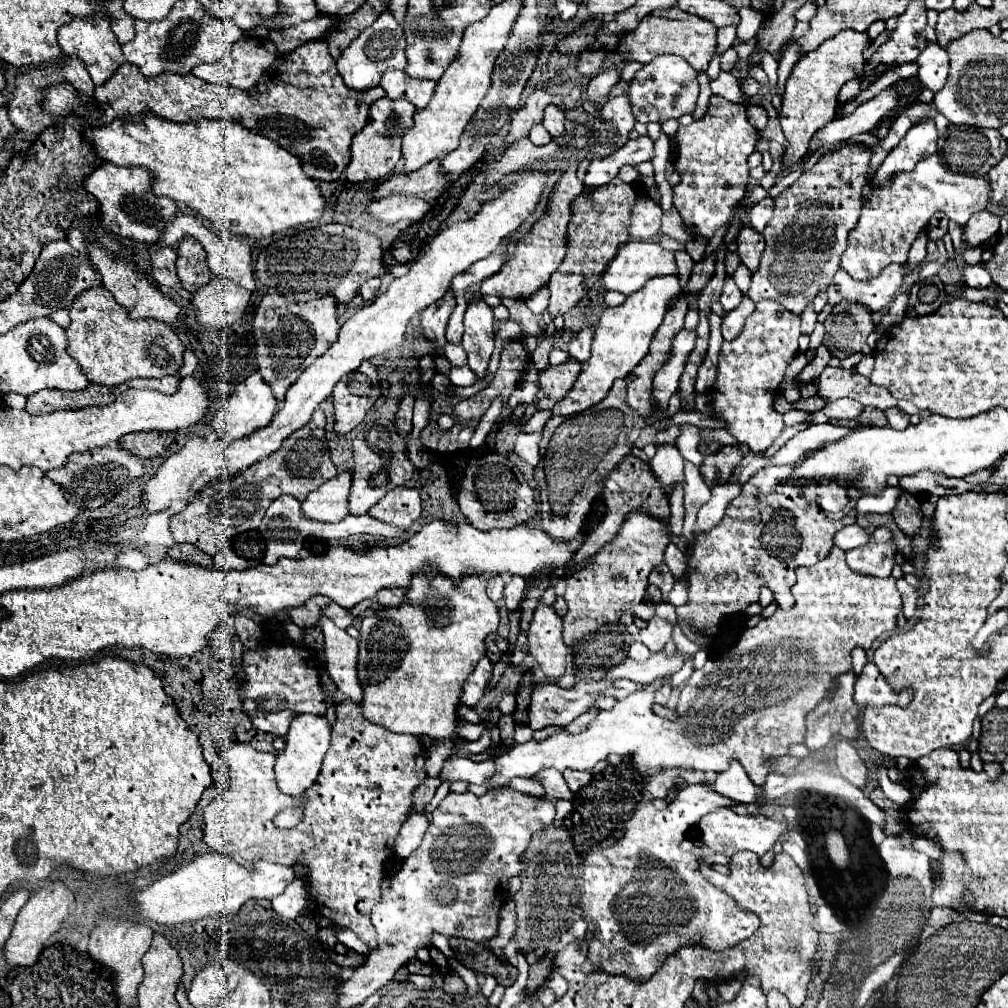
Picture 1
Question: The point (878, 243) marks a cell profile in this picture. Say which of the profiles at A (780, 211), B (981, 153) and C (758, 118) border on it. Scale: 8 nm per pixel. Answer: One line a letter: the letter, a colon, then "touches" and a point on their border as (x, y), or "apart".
A: touches (855, 224)
B: touches (957, 172)
C: apart

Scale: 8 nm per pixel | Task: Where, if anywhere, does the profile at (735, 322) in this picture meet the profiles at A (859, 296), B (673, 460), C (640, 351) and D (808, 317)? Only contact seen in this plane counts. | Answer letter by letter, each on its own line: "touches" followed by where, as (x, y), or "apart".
A: apart
B: apart
C: apart
D: apart

